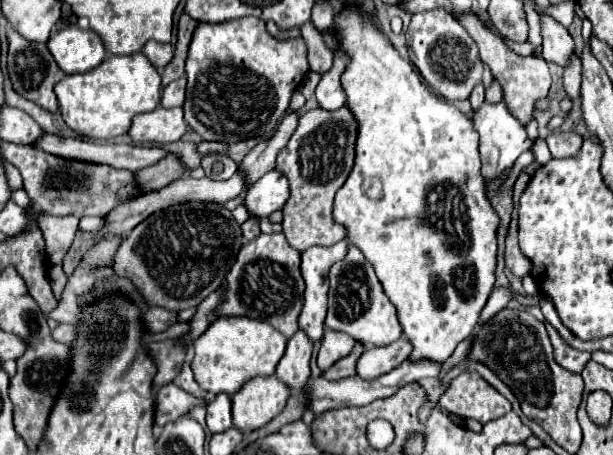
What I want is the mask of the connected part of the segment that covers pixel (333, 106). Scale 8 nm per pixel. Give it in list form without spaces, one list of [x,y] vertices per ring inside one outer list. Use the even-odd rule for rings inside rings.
[[[334,55],[332,69],[322,75],[322,79],[316,87],[316,101],[326,111],[336,111],[346,103],[346,95],[340,85],[340,75],[342,75],[346,63],[348,63],[346,55]]]

